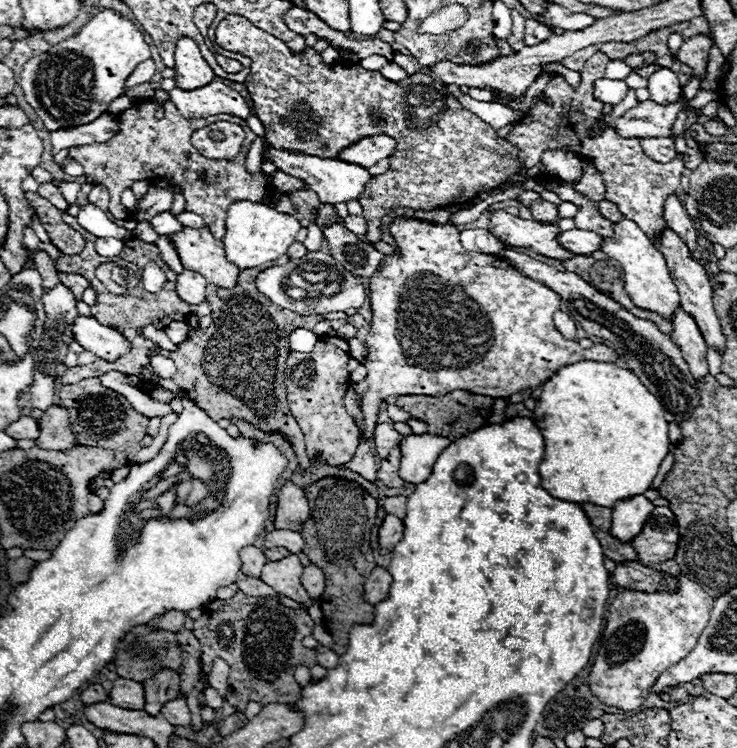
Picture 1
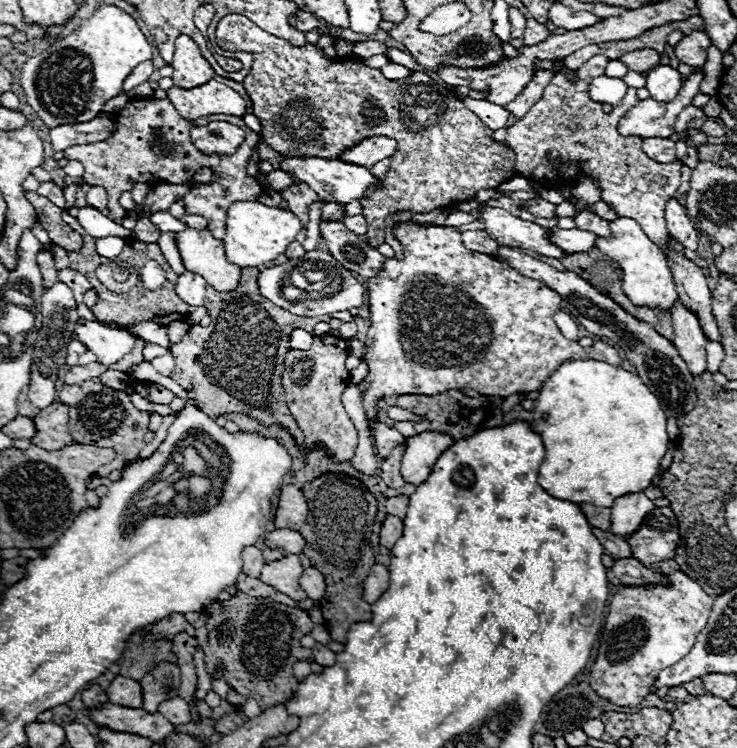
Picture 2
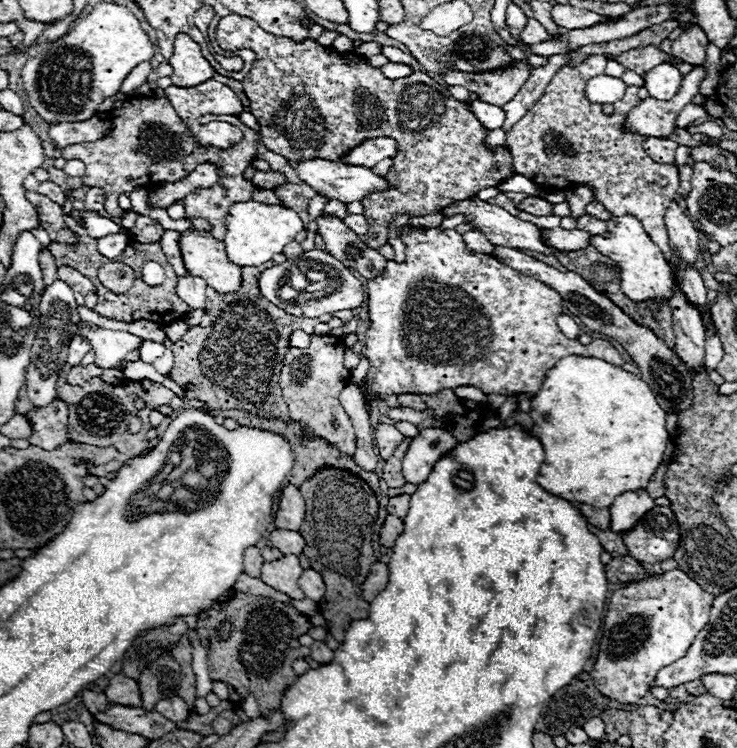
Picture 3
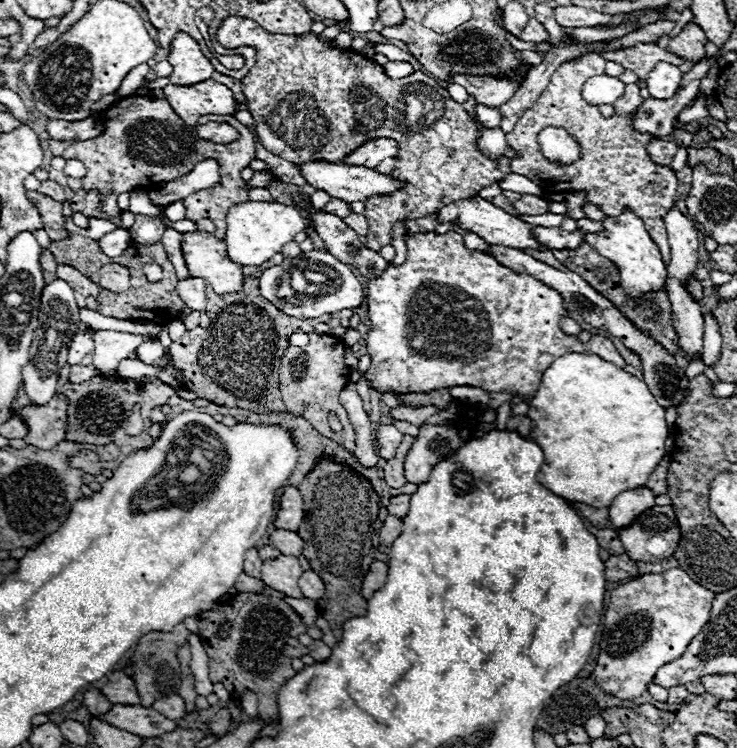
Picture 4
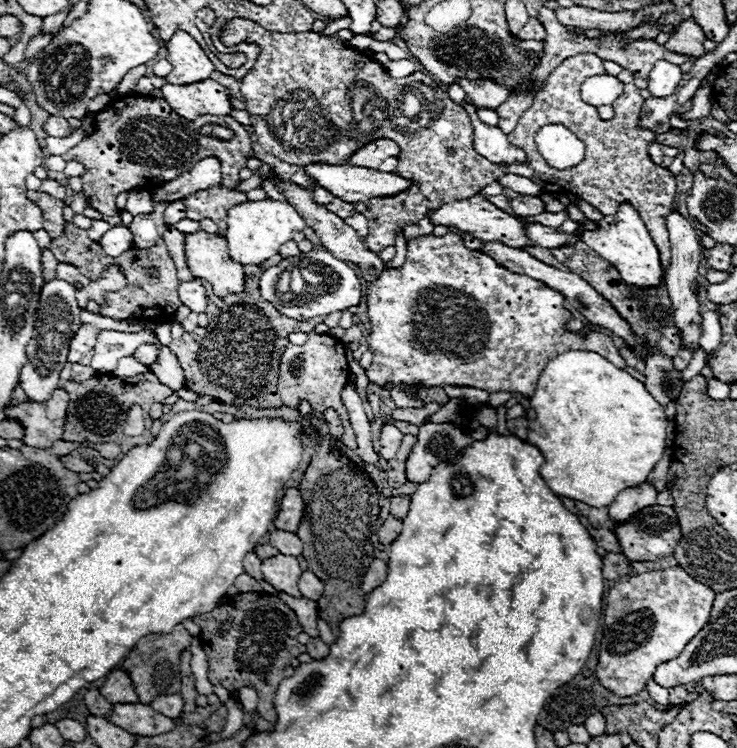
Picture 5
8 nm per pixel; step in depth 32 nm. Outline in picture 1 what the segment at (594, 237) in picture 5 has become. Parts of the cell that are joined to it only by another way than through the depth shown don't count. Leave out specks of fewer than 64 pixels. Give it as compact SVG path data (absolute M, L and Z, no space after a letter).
M632 220L616 222L614 236L604 238L602 252L622 264L626 292L638 308L648 310L648 312L656 312L658 316L662 316L666 320L674 318L674 312L680 308L680 294L670 278L670 272L666 268L666 260L664 260L662 252L658 252L652 246L650 238L638 228L638 224L634 224Z

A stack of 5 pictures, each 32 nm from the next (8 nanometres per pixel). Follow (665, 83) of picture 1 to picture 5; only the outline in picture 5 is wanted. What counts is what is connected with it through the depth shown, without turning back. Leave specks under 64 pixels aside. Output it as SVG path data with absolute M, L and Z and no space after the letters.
M658 60L648 76L648 90L654 98L672 96L680 78L682 78L680 66L666 62L666 60Z

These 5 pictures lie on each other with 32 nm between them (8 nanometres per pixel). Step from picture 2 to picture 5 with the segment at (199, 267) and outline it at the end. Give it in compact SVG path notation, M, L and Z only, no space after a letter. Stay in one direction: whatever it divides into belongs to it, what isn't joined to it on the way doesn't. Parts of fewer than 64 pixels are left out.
M208 232L186 234L184 254L192 276L210 282L216 296L244 290L244 266L230 260L224 238Z

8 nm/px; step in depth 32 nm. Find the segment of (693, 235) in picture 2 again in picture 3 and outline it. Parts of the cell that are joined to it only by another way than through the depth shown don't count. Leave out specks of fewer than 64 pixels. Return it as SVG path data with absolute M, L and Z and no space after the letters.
M672 200L672 204L666 208L664 220L670 236L672 254L680 256L684 262L694 264L698 258L698 230L694 228L694 222L684 214L676 200Z

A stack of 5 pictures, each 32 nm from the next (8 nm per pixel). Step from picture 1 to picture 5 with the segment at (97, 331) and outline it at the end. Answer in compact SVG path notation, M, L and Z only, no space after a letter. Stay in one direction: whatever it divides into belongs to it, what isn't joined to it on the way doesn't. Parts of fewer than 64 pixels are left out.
M102 330L96 336L96 346L94 346L94 356L90 366L94 370L100 370L102 374L112 372L118 366L118 360L124 356L132 356L134 350L140 344L160 344L156 334L150 330L138 332L138 334L128 334L128 332L114 332L114 330Z

